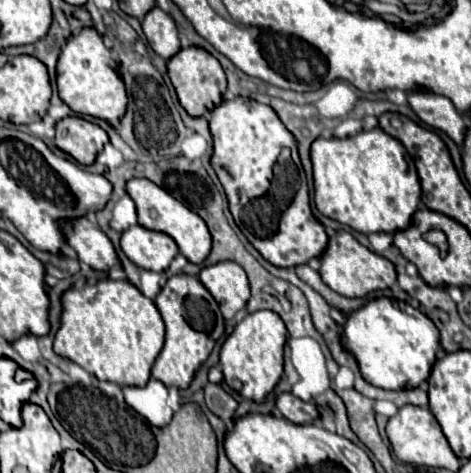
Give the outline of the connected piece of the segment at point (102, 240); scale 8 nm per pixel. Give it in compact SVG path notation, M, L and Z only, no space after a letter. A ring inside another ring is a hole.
M80 218L62 226L66 242L76 250L78 258L90 268L100 272L110 272L114 266L120 266L116 250L110 238L94 226L88 218Z

